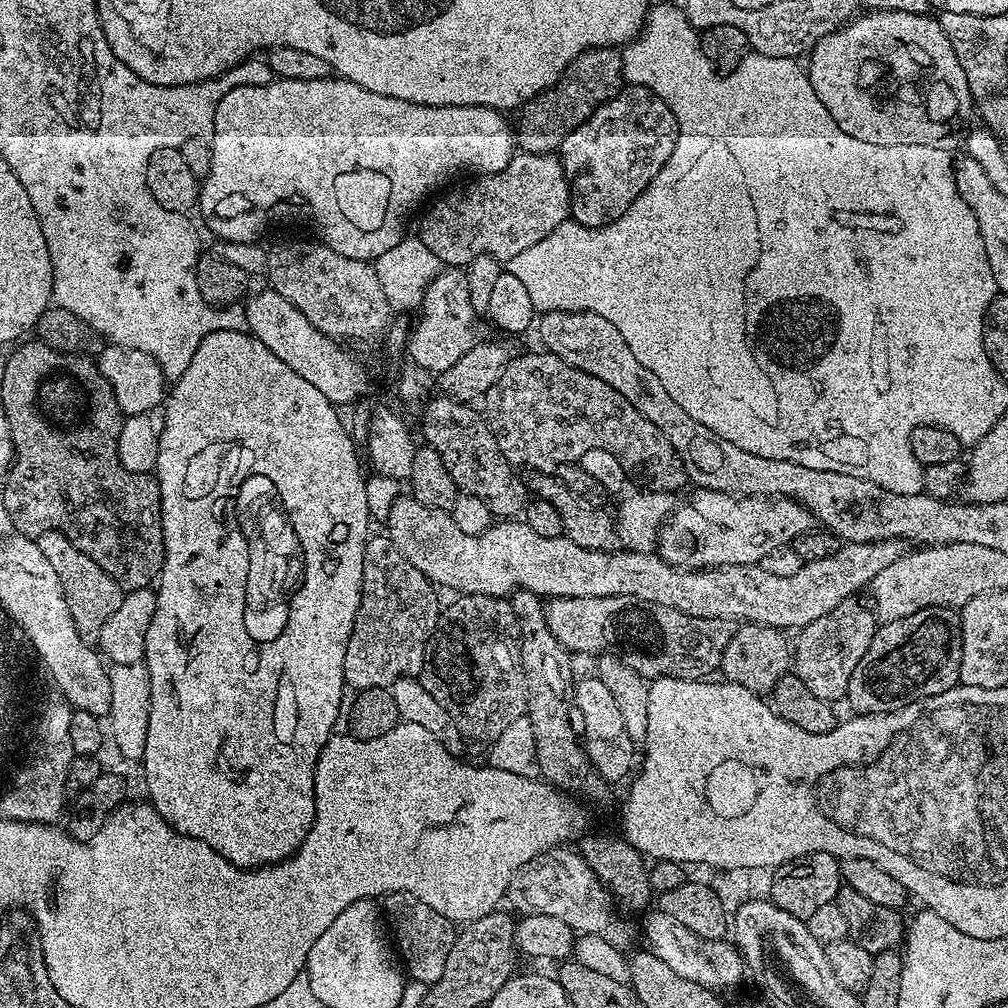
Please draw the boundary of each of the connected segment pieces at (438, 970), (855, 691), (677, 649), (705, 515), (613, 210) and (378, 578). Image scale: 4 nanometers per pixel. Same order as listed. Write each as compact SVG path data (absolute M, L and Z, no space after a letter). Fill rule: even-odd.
M405 892L387 893L382 900L382 911L398 941L398 952L402 957L402 964L407 975L411 979L429 986L436 984L438 978L442 978L442 970L446 970L446 958L450 958L450 950L458 935L457 925L453 921L447 920L442 914L438 914L438 910L426 906L426 902L422 902L422 898L414 898L414 894L406 894Z
M927 608L926 610L918 610L918 614L910 614L906 618L898 618L881 623L876 629L874 638L870 642L870 646L866 650L866 654L862 654L862 662L858 662L858 666L854 666L854 674L850 678L850 686L848 687L847 703L852 703L852 712L856 714L871 714L874 712L893 712L899 708L912 704L915 700L925 700L927 696L937 696L946 690L957 687L960 684L960 667L962 666L962 630L960 629L960 614L955 608Z
M558 596L547 601L546 615L550 634L554 634L554 638L558 638L558 642L562 647L567 648L569 653L596 652L595 654L604 654L610 650L611 655L625 660L639 676L644 677L649 682L659 680L662 676L682 678L683 680L702 680L711 677L713 675L711 672L714 670L717 671L720 668L724 651L734 631L734 624L731 620L723 620L722 618L694 618L690 614L682 614L682 610L670 610L670 606L658 606L658 602L636 600L633 596L611 596L610 598L570 598L569 596Z
M696 488L685 504L677 503L656 537L655 551L660 559L675 568L722 568L725 564L759 564L770 550L791 545L798 534L809 531L814 521L811 512L796 500L742 496L718 490Z
M628 84L621 88L620 93L610 98L582 126L575 128L565 140L560 143L558 155L562 162L562 170L566 174L566 182L570 186L572 199L571 219L587 228L601 228L617 220L630 207L650 182L666 166L670 154L674 154L676 135L680 128L676 125L676 115L648 88L641 84Z
M387 534L369 535L364 547L360 605L344 659L344 682L349 689L388 688L398 679L419 677L432 631L440 621L442 603L436 592L437 585L402 558Z

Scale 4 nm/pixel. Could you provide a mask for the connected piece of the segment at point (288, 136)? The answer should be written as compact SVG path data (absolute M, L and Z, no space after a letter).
M274 78L268 84L250 84L238 86L230 90L218 102L216 113L212 119L210 129L210 143L212 145L212 161L210 174L203 177L200 185L200 199L198 212L204 216L216 216L212 220L212 232L220 242L238 242L251 244L259 241L264 232L264 224L273 220L276 224L309 224L316 231L315 239L325 244L327 248L334 248L342 258L354 258L375 262L386 250L398 246L398 242L405 239L404 223L408 215L435 190L439 184L444 184L448 176L456 176L459 172L472 172L479 176L498 174L505 170L513 156L517 155L518 145L511 123L504 121L505 113L495 108L482 106L422 106L411 104L405 100L374 94L362 86L343 78L329 78L326 80L281 80Z

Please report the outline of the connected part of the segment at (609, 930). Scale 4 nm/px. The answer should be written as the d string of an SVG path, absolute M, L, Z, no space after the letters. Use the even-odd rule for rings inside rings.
M568 846L547 848L522 865L514 878L510 878L507 907L520 916L547 914L550 918L559 918L577 934L617 938L623 934L624 928L612 913L613 897L579 851L572 849L571 852L570 849Z

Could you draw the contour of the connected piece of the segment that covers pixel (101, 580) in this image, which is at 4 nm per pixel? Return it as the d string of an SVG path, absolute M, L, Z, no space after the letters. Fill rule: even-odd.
M44 532L35 537L35 541L62 582L66 603L70 606L71 617L82 642L95 645L100 639L100 631L106 624L106 618L110 618L110 614L114 614L114 610L122 606L126 595L124 589L118 586L118 582L114 582L114 578L110 578L110 574L106 574L106 570L102 570L102 566L98 566L98 562L94 562L94 558L82 554L82 550L78 550L78 546L74 546L60 532Z

